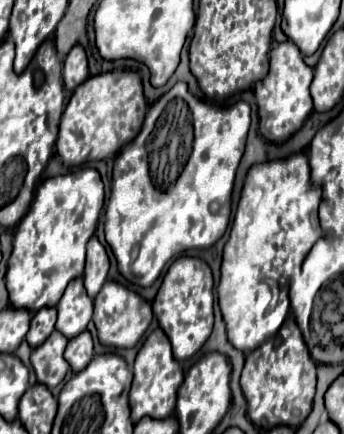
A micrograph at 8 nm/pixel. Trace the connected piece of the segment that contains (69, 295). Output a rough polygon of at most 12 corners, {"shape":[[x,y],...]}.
{"shape":[[82,278],[68,284],[56,308],[56,330],[74,338],[92,320]]}

